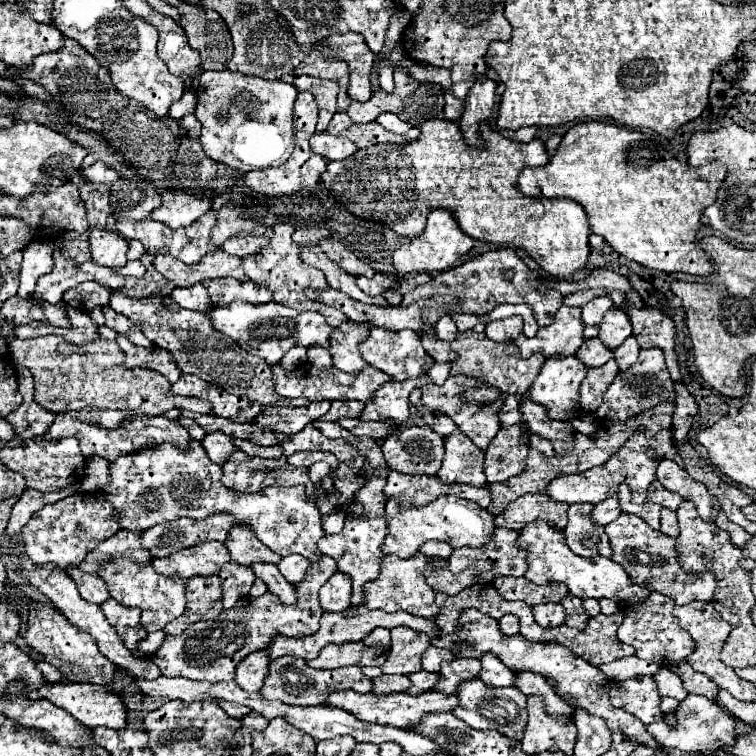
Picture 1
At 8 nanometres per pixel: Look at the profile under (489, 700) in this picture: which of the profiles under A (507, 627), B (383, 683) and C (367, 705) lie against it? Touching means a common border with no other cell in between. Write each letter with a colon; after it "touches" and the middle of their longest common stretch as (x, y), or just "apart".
A: apart
B: apart
C: touches (455, 702)

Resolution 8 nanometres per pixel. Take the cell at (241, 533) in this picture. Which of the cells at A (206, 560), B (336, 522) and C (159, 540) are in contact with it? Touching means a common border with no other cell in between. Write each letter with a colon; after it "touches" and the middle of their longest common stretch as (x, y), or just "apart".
A: touches (227, 551)
B: apart
C: touches (227, 533)

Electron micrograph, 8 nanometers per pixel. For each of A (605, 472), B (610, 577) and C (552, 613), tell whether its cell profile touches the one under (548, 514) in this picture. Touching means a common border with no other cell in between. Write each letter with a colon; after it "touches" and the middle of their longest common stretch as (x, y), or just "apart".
A: touches (555, 500)
B: touches (544, 522)
C: apart

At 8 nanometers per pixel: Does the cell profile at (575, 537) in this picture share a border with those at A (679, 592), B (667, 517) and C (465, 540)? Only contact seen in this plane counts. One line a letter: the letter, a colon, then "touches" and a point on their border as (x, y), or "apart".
A: touches (608, 540)
B: apart
C: apart

